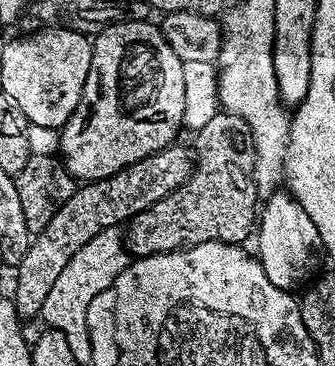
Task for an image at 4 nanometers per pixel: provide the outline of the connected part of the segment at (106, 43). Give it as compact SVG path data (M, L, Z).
M116 21L100 28L91 46L91 66L73 115L63 126L59 139L61 160L80 182L99 181L172 144L184 128L184 61L173 55L158 24L146 21Z

